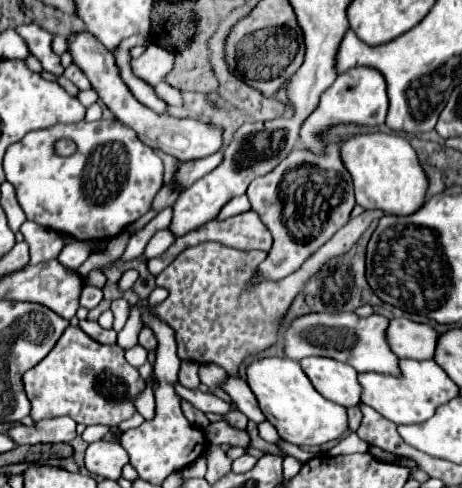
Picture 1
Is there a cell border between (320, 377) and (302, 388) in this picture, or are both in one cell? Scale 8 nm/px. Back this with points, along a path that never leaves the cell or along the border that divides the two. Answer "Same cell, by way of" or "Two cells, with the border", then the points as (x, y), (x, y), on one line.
Two cells, with the border (299, 361), (302, 370), (310, 379), (310, 382), (312, 382), (314, 388), (324, 398), (345, 406), (347, 409)

